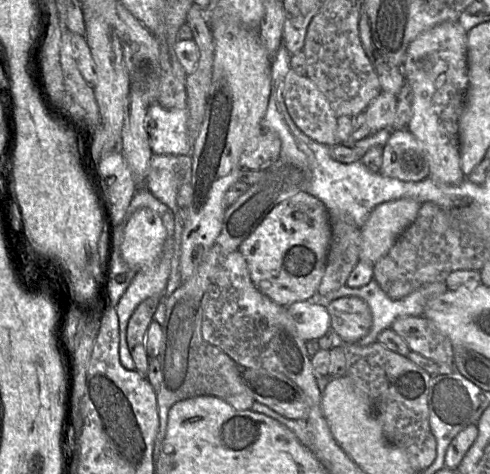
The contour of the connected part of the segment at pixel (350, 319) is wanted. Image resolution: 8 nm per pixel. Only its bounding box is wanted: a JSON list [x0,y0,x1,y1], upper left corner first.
[327,296,372,343]

